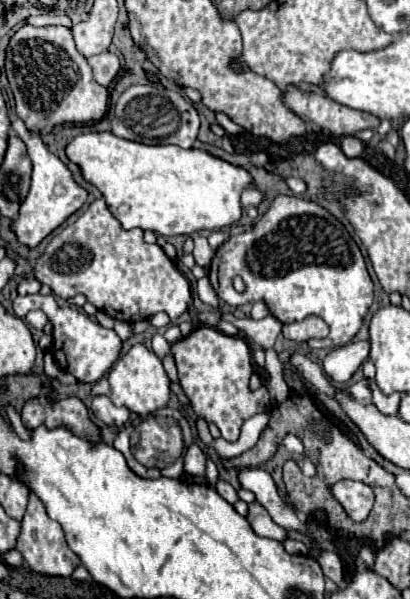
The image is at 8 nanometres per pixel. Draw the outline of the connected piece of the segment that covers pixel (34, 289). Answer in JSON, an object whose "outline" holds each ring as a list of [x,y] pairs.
{"outline":[[[31,278],[31,280],[21,280],[17,286],[17,292],[19,292],[19,296],[27,296],[27,294],[37,294],[39,288],[41,288],[39,280]]]}

